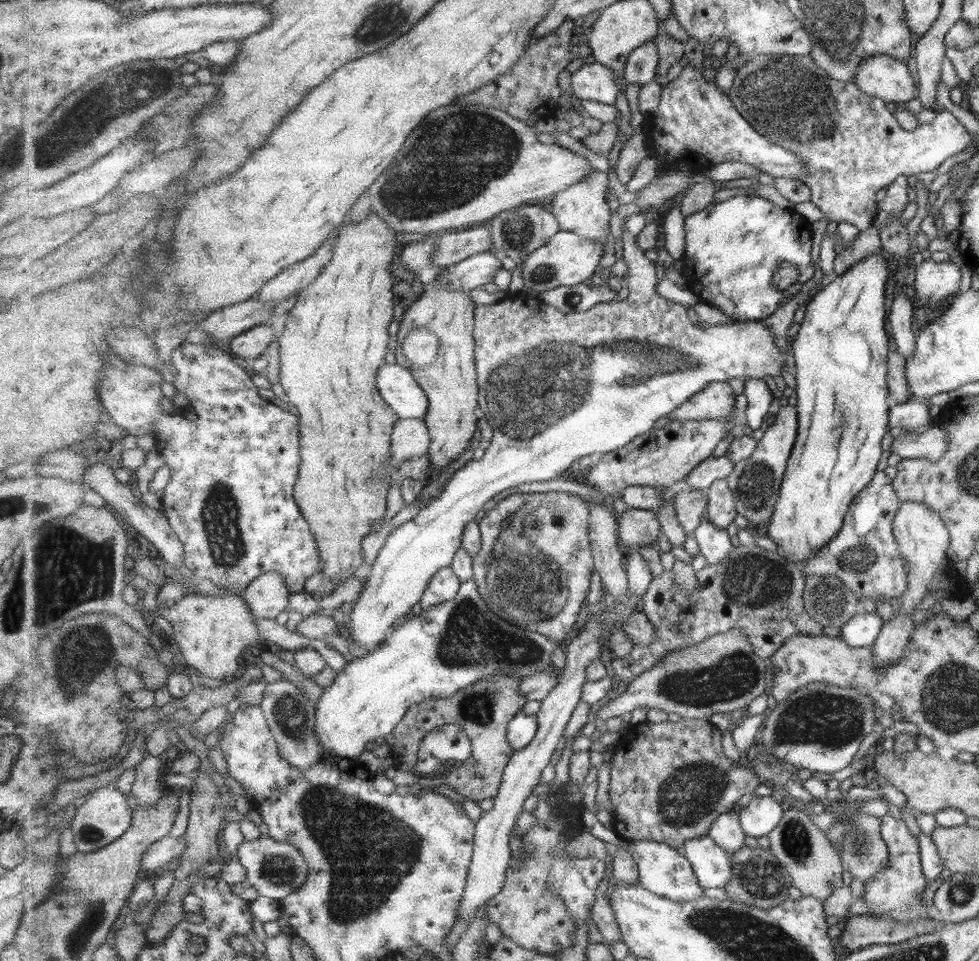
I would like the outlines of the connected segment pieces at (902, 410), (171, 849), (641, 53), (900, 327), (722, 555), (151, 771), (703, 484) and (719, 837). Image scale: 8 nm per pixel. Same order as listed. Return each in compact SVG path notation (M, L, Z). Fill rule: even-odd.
M909 400L897 403L888 408L888 428L912 430L925 426L930 420L927 405L920 400Z
M184 835L178 838L164 836L154 842L145 852L142 858L142 870L164 870L169 867L187 848Z
M654 41L639 46L626 62L624 75L627 84L641 87L650 84L658 73L660 62L658 46Z
M903 293L894 294L892 304L887 314L891 339L894 344L893 350L897 351L904 358L907 358L914 351L916 332L913 330L913 306Z
M703 517L703 522L699 529L693 533L699 547L701 547L701 554L707 558L707 563L711 566L719 566L725 560L729 560L731 550L734 550L731 544L731 538L726 530L718 528L709 520L709 517Z
M148 756L135 767L135 781L132 785L131 794L138 802L138 807L155 805L162 799L161 795L161 772L163 762L157 756Z
M711 455L690 472L685 480L687 488L705 490L715 481L727 479L734 471L735 465L734 460L731 460L727 455L720 457Z
M739 811L724 812L712 824L708 834L715 842L734 853L746 845L747 833L743 830Z

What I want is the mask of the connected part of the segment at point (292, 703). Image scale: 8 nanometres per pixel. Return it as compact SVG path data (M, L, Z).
M288 680L271 682L266 686L262 703L264 715L270 724L270 729L278 740L281 756L289 760L293 766L307 770L315 766L326 752L316 734L316 705L306 694Z

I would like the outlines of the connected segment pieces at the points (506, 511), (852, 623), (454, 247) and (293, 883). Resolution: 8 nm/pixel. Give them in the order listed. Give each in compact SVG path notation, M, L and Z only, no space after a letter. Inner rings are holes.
M548 491L544 493L515 493L510 492L497 499L497 504L482 518L479 527L482 533L482 550L473 558L474 579L479 586L480 596L483 597L485 603L489 605L492 612L502 618L504 621L516 624L519 628L540 632L545 636L549 636L551 640L561 642L563 638L567 638L567 634L576 626L575 622L581 622L584 614L585 598L589 594L591 588L591 576L597 571L595 567L595 558L593 549L591 549L590 538L591 510L588 502L577 494L571 494L563 491Z
M860 610L840 626L839 637L853 648L870 646L882 624L881 617L876 612L868 613Z
M486 224L443 232L436 238L432 264L438 268L459 264L470 256L488 251L494 246L491 231Z
M270 835L243 842L239 846L237 858L246 868L247 880L258 890L260 896L269 897L275 904L293 894L308 880L309 867L302 852L296 846L279 842Z

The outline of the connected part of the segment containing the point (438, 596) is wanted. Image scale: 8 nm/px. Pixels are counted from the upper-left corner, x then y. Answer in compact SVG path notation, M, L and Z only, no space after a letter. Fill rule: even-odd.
M451 568L439 571L431 580L430 587L427 588L418 609L430 610L431 607L454 600L459 594L461 584L461 580Z

